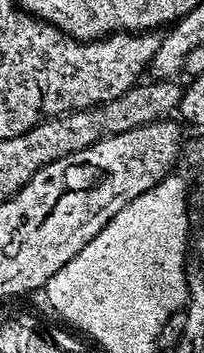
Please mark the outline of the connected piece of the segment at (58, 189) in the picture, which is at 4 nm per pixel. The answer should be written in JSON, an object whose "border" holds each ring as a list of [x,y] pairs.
{"border":[[[163,120],[149,122],[147,126],[129,129],[128,132],[105,135],[100,141],[81,149],[80,152],[42,166],[29,178],[28,184],[18,190],[22,194],[38,194],[38,210],[54,210],[54,271],[58,272],[66,266],[68,260],[78,255],[121,208],[168,177],[173,171],[170,169],[173,168],[174,161],[178,158],[178,149],[182,146],[181,129],[183,130],[183,127],[177,121]]]}

